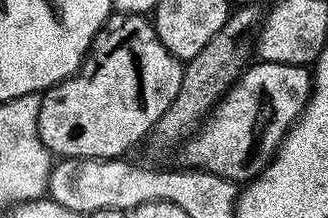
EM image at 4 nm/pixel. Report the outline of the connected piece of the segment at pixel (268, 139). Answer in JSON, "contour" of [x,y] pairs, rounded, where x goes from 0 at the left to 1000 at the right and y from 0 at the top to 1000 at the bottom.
{"contour":[[[845,280],[771,284],[713,367],[683,440],[649,482],[634,532],[613,555],[607,596],[561,647],[552,716],[579,775],[613,775],[713,835],[756,835],[832,729],[848,665],[918,528],[948,417],[948,330],[921,298],[866,294]]]}

